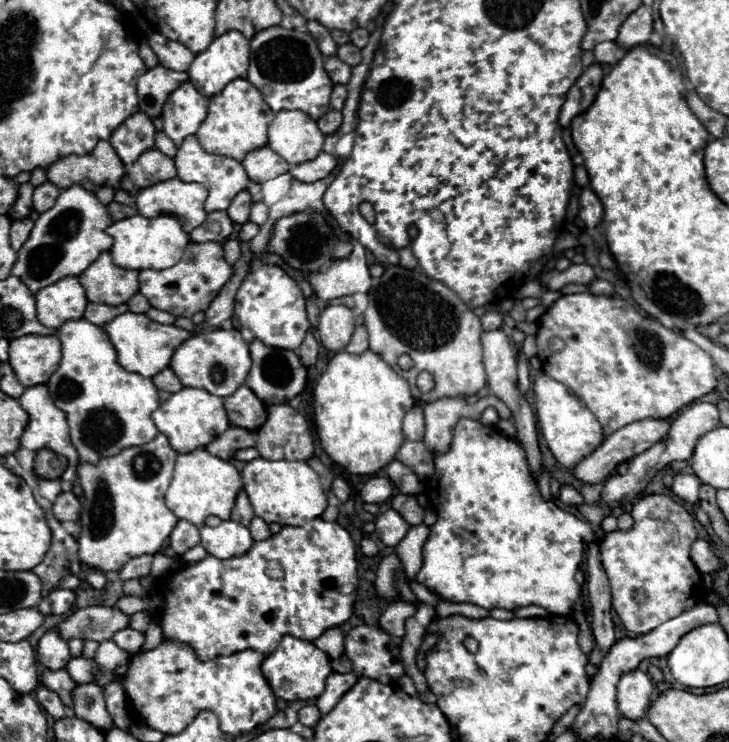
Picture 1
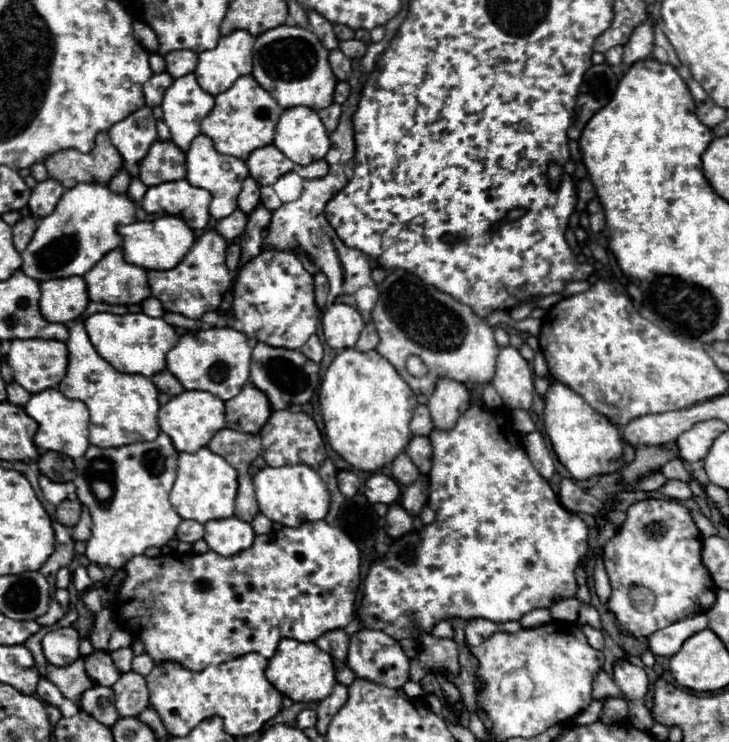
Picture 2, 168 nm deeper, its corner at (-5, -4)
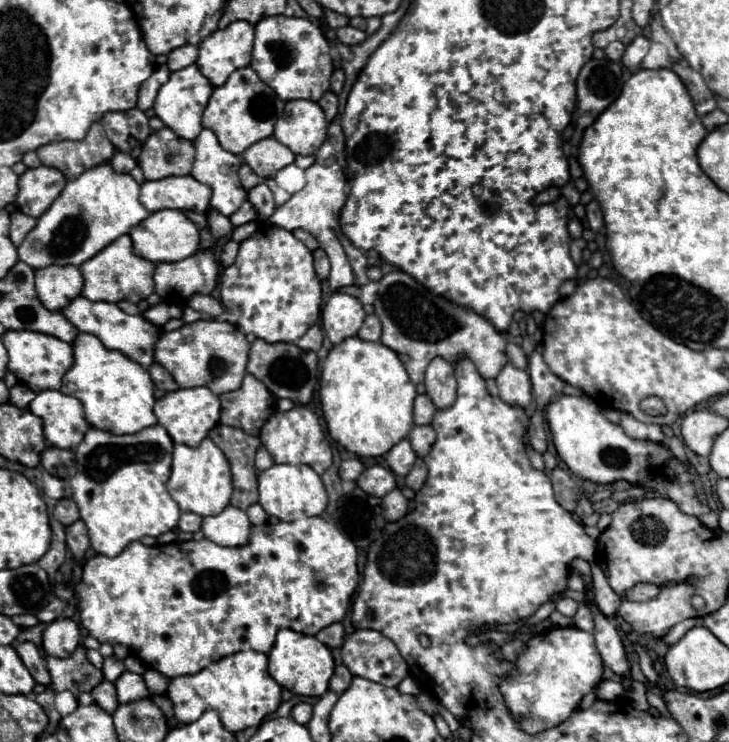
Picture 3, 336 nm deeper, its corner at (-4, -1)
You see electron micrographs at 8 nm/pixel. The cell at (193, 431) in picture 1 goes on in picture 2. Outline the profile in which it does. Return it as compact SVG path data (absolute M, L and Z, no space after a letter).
M182 392L160 408L158 424L160 430L170 436L178 452L198 452L212 440L218 430L226 428L224 402L210 392Z

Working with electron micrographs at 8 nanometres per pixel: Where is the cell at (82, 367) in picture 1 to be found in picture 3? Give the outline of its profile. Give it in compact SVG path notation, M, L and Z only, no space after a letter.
M79 333L73 351L75 363L63 377L61 393L77 397L83 403L85 417L91 427L113 435L127 435L157 423L153 413L153 381L141 365L125 357L121 351L107 349L95 335L89 333Z

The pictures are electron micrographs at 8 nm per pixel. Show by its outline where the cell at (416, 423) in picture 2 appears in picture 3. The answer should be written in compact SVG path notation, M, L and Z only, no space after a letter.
M417 395L415 397L415 415L413 415L415 425L427 425L427 423L431 423L435 411L437 409L435 409L433 401L427 395Z

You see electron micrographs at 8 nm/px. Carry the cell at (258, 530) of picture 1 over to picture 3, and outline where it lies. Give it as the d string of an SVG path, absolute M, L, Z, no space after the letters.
M255 503L255 505L251 505L251 507L247 509L247 517L249 517L249 521L251 521L253 525L261 525L261 523L267 521L267 513L265 513L265 509L263 509L259 503Z

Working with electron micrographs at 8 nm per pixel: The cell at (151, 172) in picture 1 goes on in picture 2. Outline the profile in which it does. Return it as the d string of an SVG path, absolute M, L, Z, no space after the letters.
M154 142L146 158L140 162L140 180L146 186L156 186L186 176L184 152L174 142Z

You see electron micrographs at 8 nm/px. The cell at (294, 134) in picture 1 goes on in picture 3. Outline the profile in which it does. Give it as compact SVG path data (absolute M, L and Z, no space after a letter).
M309 99L287 101L283 115L275 123L275 139L295 155L313 155L327 137L327 119L319 103Z

